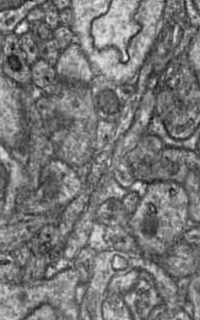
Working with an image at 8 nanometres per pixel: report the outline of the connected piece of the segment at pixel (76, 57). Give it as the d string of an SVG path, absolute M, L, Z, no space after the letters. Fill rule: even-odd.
M76 41L61 51L54 68L58 78L67 83L89 86L95 77L89 60Z

